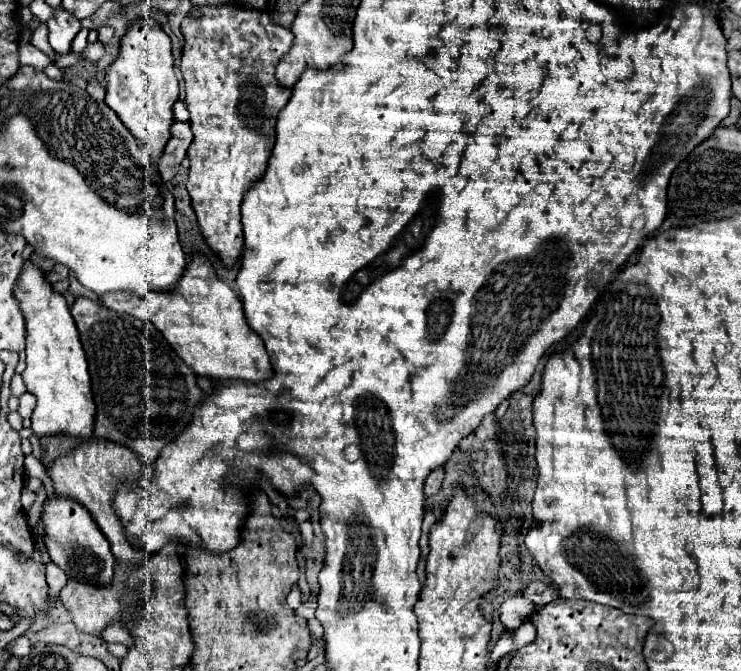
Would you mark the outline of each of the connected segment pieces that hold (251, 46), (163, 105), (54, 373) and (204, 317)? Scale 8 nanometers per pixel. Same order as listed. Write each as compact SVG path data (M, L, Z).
M238 6L202 8L200 20L184 18L182 34L186 42L180 60L180 72L186 84L184 102L188 104L190 126L194 132L194 142L188 148L190 172L186 190L192 198L192 208L206 244L220 256L226 268L232 268L236 266L242 252L240 204L252 184L256 184L268 168L268 158L276 144L276 120L280 110L290 100L290 92L278 84L274 70L282 56L292 48L294 36L290 30L274 24L268 14Z
M142 18L132 24L122 38L120 54L106 74L106 104L120 116L122 124L136 136L138 144L158 160L168 144L170 124L174 122L172 106L178 100L178 80L174 76L174 58L168 34L152 20Z
M24 262L14 294L20 300L26 318L26 370L22 372L22 378L28 392L36 396L36 408L32 412L34 434L38 438L66 434L90 440L96 404L92 400L86 354L64 296L54 292L46 282L46 276L30 262Z
M194 258L188 264L188 270L172 292L150 292L148 298L116 292L100 296L100 302L116 312L126 312L154 324L198 376L208 376L214 382L262 382L274 374L264 342L246 322L240 298L216 278L210 262L204 258Z

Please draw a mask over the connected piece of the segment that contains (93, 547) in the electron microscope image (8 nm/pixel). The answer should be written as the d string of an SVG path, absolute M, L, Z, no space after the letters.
M54 496L44 508L42 520L46 524L44 542L54 564L68 572L72 580L80 580L82 584L112 584L114 556L110 552L110 544L84 506L80 508L74 500Z

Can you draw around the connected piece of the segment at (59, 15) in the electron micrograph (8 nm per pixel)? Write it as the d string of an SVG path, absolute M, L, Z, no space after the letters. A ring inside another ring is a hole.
M58 8L54 16L48 20L50 30L50 46L56 54L68 54L74 36L80 32L80 20L64 8Z

